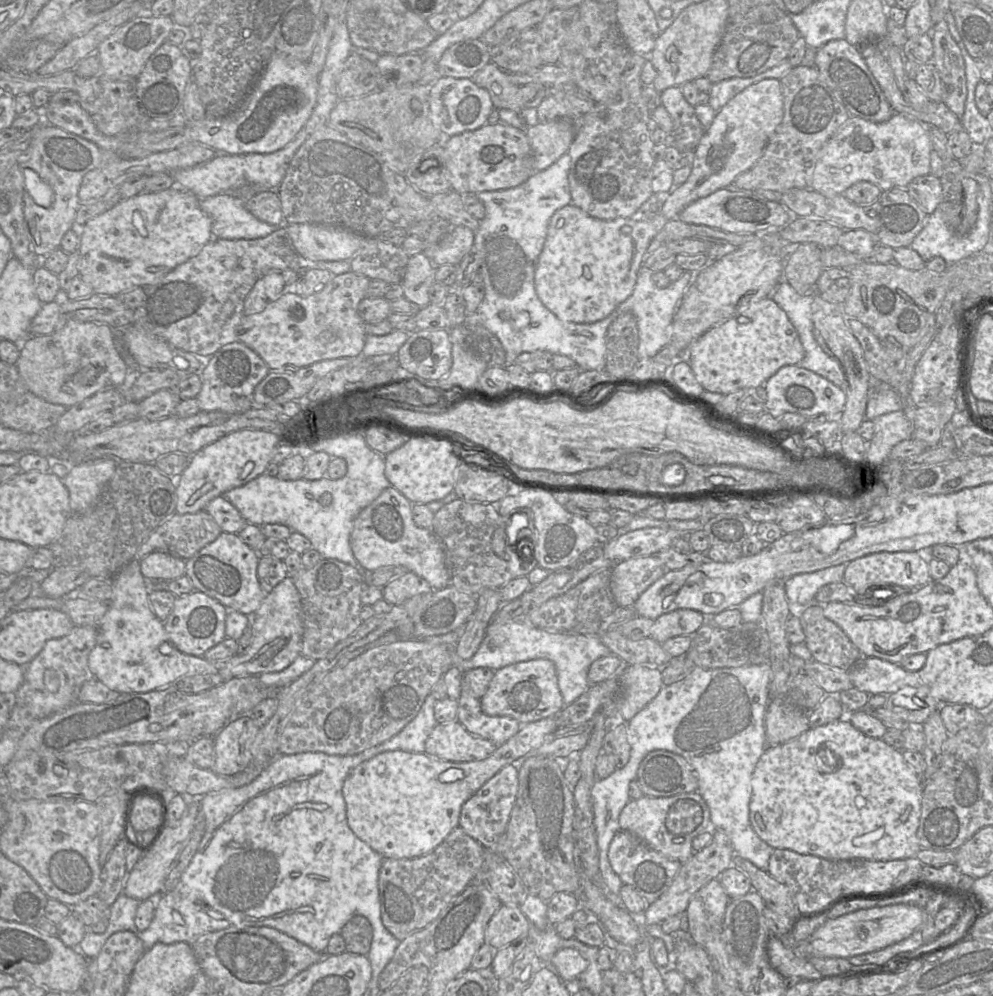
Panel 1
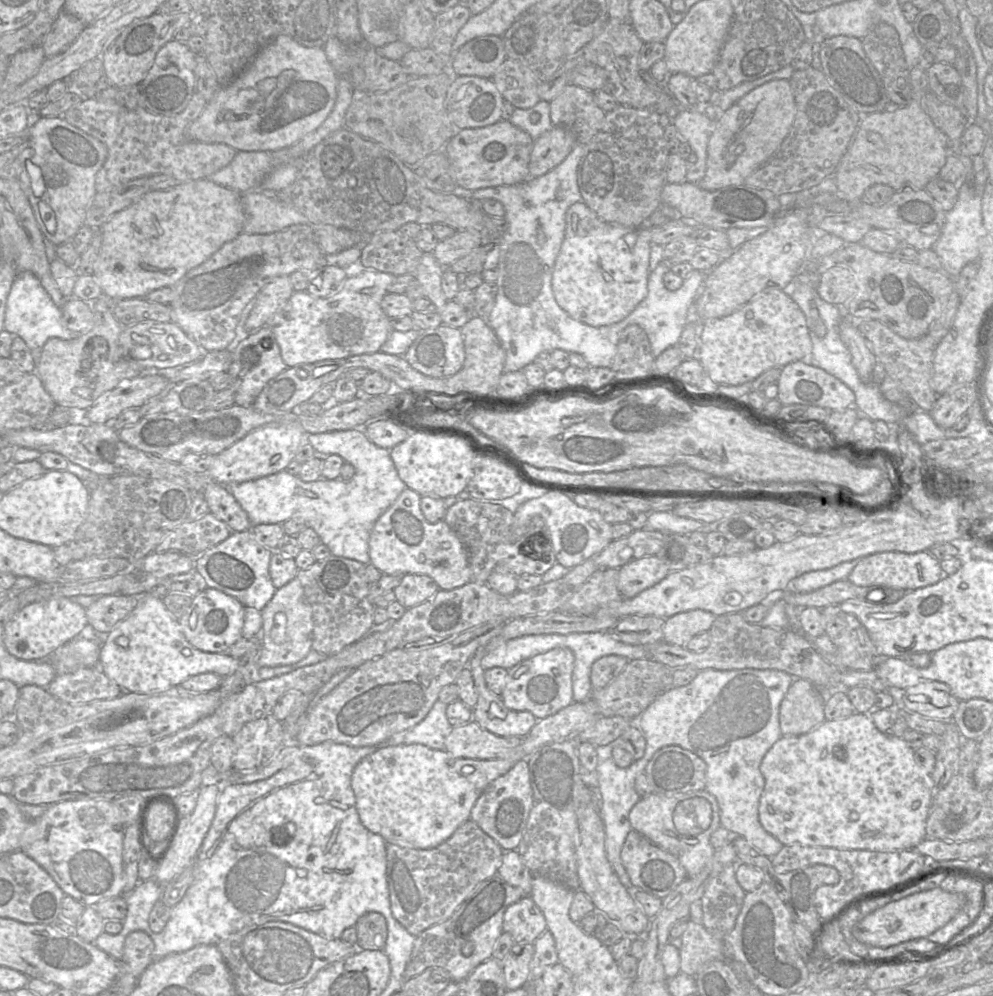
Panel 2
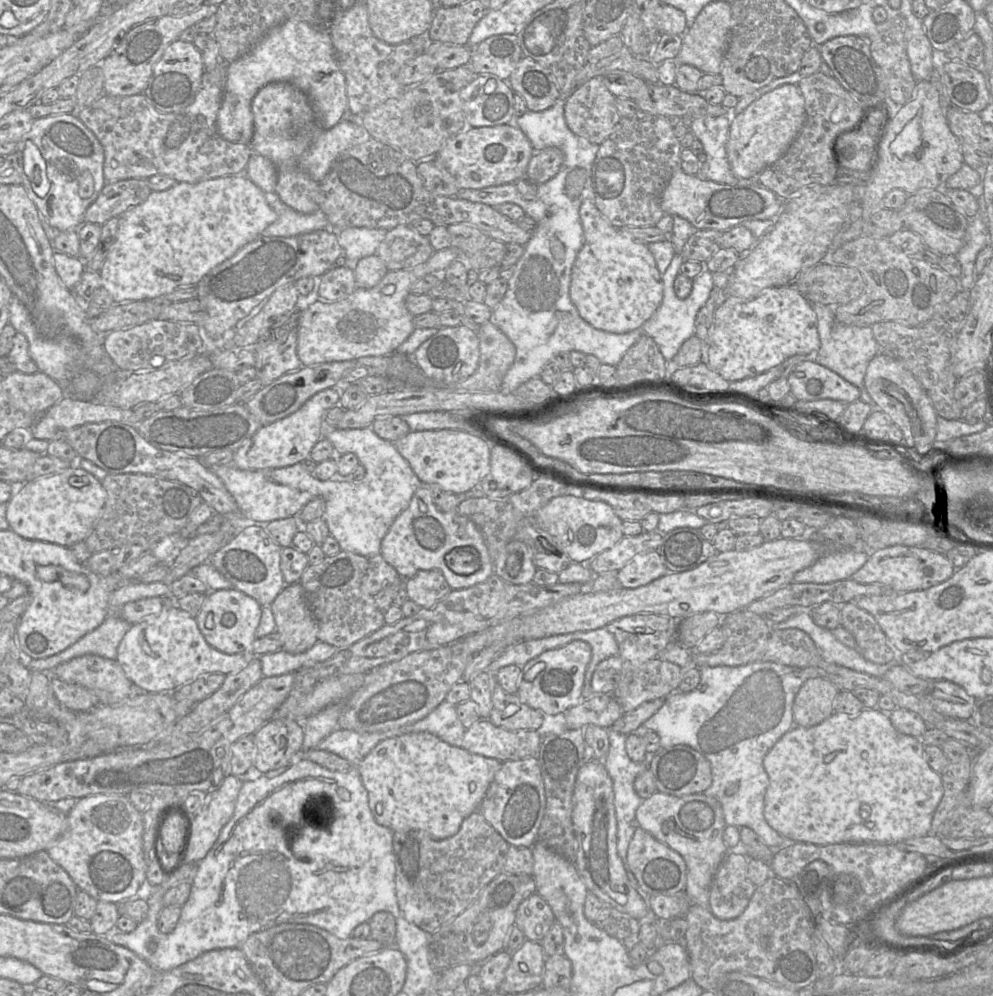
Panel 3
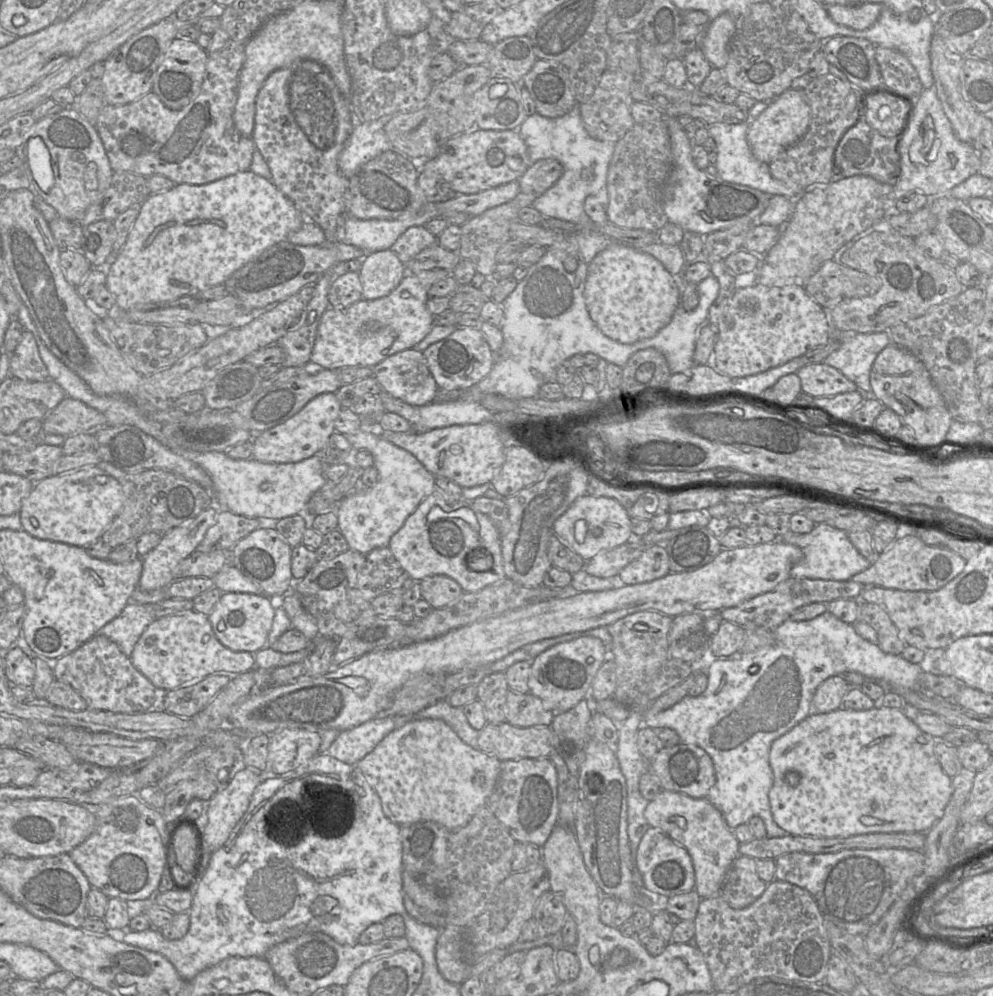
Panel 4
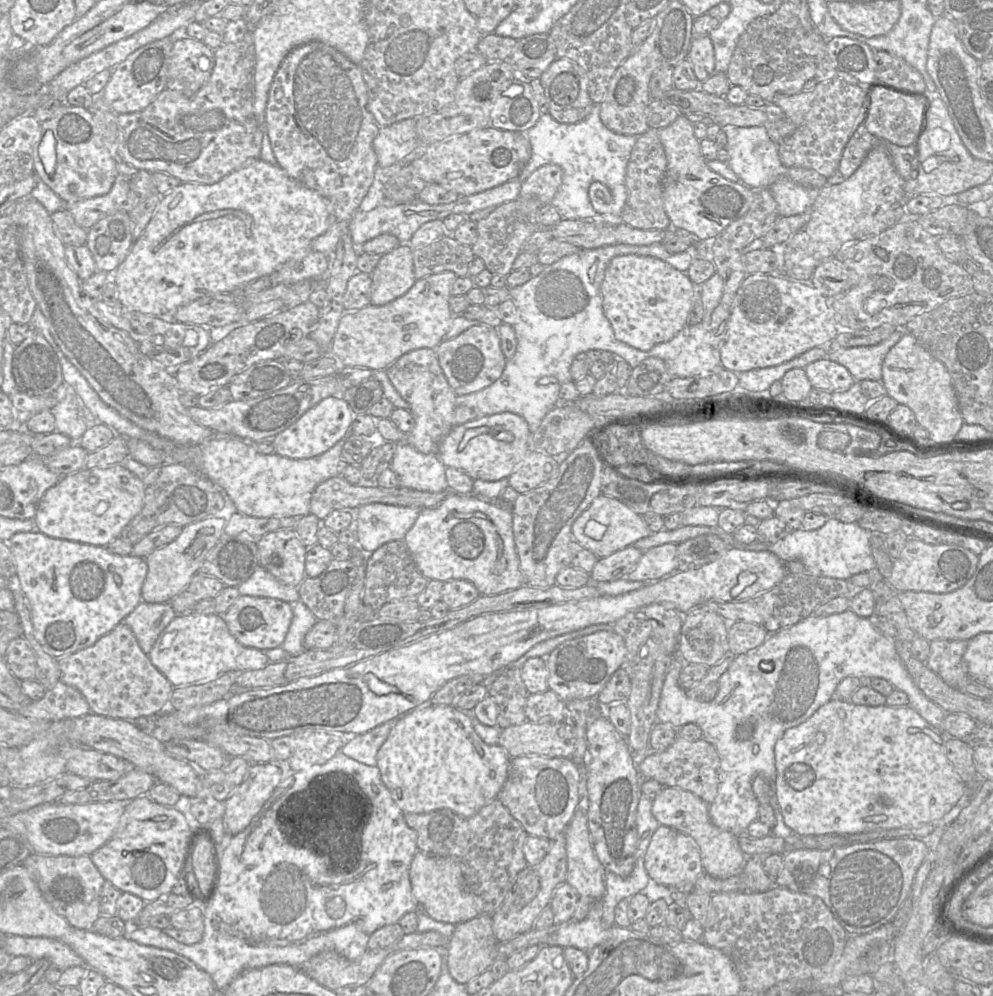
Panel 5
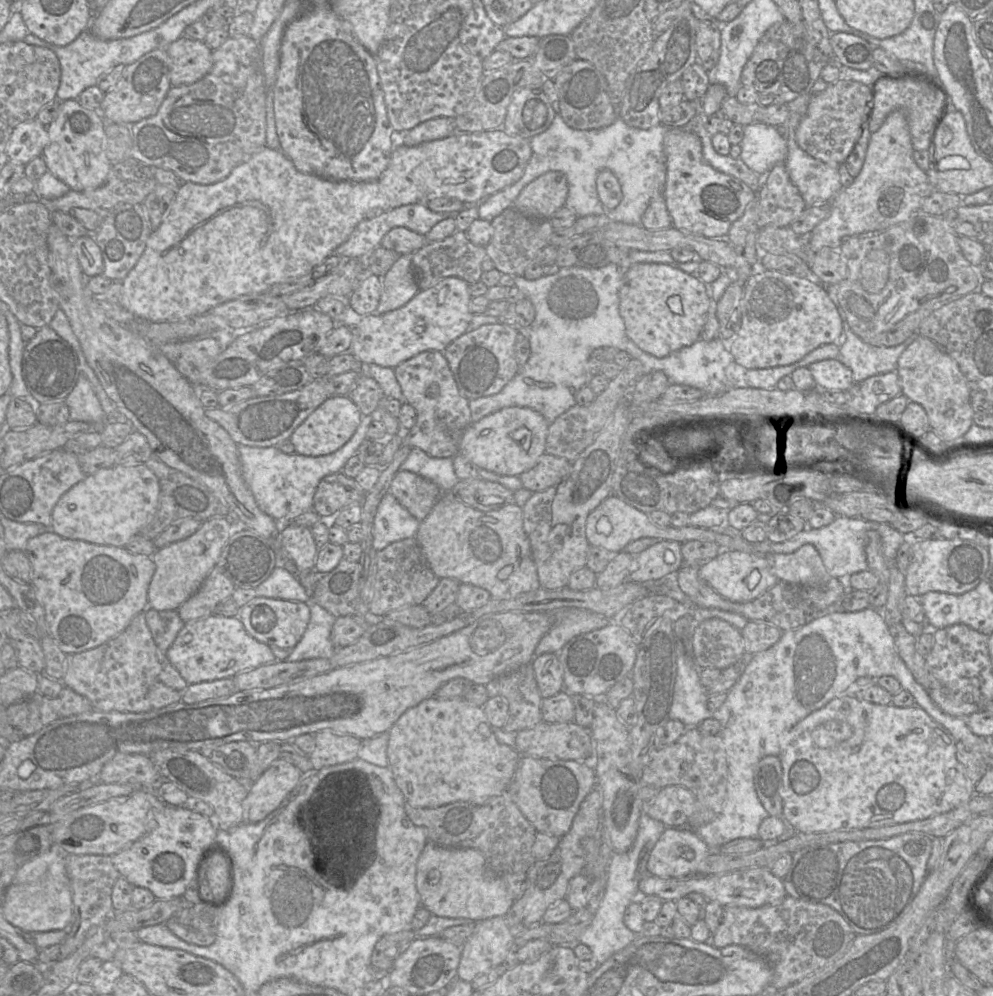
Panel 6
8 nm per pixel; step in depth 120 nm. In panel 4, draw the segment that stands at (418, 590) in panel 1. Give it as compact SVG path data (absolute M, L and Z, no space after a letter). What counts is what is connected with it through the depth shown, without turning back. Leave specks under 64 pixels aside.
M444 575L426 577L418 584L422 599L428 602L433 609L443 608L454 603L464 593L455 580Z

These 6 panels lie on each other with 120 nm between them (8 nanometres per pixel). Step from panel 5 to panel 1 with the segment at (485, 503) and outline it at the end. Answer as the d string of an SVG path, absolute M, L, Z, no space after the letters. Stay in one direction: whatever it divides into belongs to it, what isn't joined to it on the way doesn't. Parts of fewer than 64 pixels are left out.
M385 488L353 521L350 545L356 560L368 571L386 566L404 566L424 578L433 589L451 585L444 562L444 550L439 539L430 529L415 525L412 503L396 488Z

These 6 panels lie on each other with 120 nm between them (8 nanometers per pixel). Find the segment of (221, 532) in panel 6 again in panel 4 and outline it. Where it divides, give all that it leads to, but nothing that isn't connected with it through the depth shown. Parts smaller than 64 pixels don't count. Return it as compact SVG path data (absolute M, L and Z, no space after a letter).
M217 507L207 509L190 522L163 534L160 543L142 559L139 588L146 592L166 589L175 580L174 569L177 565L196 551L208 529L215 525L218 511Z

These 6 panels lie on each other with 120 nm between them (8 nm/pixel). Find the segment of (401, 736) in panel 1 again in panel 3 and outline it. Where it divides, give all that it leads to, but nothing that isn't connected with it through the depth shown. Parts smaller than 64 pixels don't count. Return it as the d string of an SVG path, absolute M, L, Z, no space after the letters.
M444 701L425 718L394 730L383 741L409 733L429 732L452 746L462 747L465 731L457 716L456 706Z

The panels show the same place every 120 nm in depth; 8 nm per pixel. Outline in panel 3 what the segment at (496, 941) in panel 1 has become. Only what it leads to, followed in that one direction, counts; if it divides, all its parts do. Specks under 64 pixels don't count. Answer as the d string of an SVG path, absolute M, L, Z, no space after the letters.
M536 893L522 901L516 910L515 926L528 941L540 942L554 923L556 919L550 906Z

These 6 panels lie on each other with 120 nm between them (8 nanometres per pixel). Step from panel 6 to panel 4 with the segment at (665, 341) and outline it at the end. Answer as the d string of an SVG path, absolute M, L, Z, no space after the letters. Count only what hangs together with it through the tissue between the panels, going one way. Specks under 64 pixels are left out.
M613 243L590 262L584 287L589 316L607 337L623 344L655 336L680 304L680 276L673 276L653 256L622 243Z

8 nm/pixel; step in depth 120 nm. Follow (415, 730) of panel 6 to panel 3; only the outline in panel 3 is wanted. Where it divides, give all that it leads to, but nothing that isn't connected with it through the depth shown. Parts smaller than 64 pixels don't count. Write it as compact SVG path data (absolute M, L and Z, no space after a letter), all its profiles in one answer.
M429 732L409 733L378 743L359 763L358 772L368 794L375 821L393 832L422 830L436 840L454 836L462 822L479 810L481 802L501 767L497 759L452 746Z

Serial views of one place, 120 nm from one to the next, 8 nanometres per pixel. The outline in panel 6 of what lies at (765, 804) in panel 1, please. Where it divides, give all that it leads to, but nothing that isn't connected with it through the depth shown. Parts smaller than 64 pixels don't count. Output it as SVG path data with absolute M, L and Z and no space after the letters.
M836 697L795 724L781 740L782 815L798 832L813 833L877 828L948 812L975 793L956 758L956 743L944 726L917 705L897 707Z

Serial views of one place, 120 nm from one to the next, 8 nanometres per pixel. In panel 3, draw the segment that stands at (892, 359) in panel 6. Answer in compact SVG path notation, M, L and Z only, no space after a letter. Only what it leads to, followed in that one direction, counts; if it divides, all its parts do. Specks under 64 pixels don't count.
M811 303L811 306L817 316L821 342L818 352L814 355L814 360L855 385L860 390L860 400L875 409L876 403L864 384L868 364L880 352L871 327L849 326L838 322L834 315L834 308L837 306L829 307L820 303Z

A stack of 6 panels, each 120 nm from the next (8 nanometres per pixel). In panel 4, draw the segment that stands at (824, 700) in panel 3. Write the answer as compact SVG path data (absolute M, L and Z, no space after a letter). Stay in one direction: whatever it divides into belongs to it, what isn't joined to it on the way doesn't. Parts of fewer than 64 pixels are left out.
M835 675L823 681L813 695L810 715L829 713L839 709L849 688L849 683L841 675Z

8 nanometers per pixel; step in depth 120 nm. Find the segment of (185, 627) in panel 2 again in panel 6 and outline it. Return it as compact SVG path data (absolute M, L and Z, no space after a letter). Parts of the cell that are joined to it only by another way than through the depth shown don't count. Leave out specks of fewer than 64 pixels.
M256 597L239 608L236 616L247 633L268 646L292 650L301 640L310 620L307 603L281 599Z

